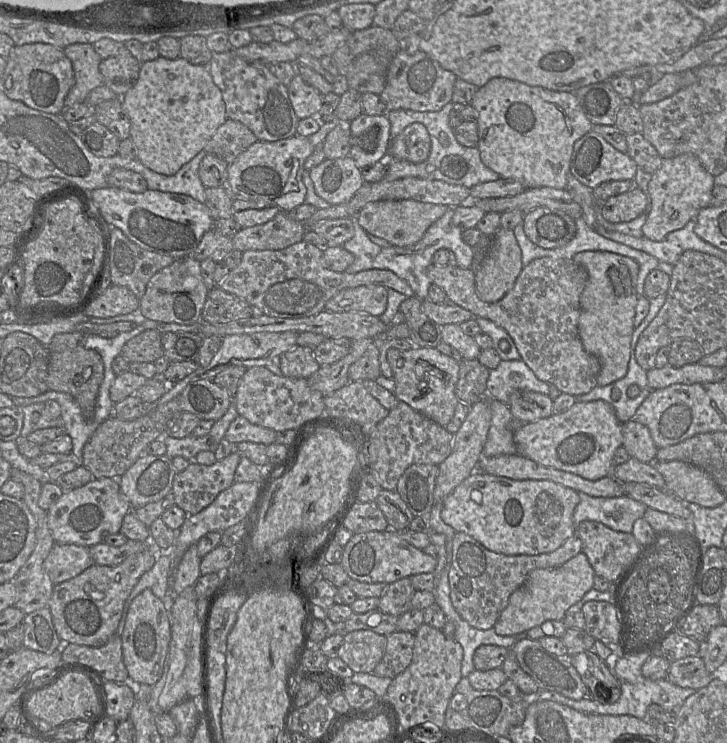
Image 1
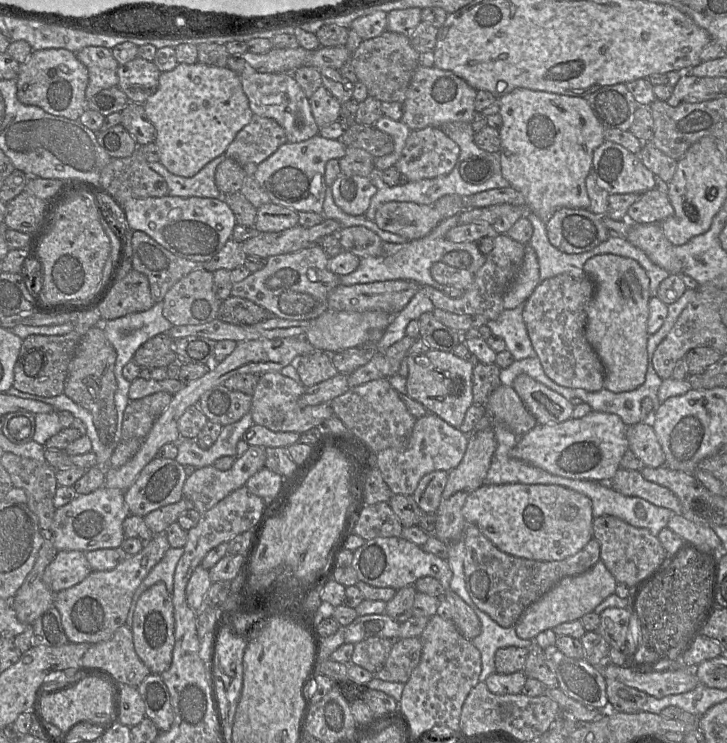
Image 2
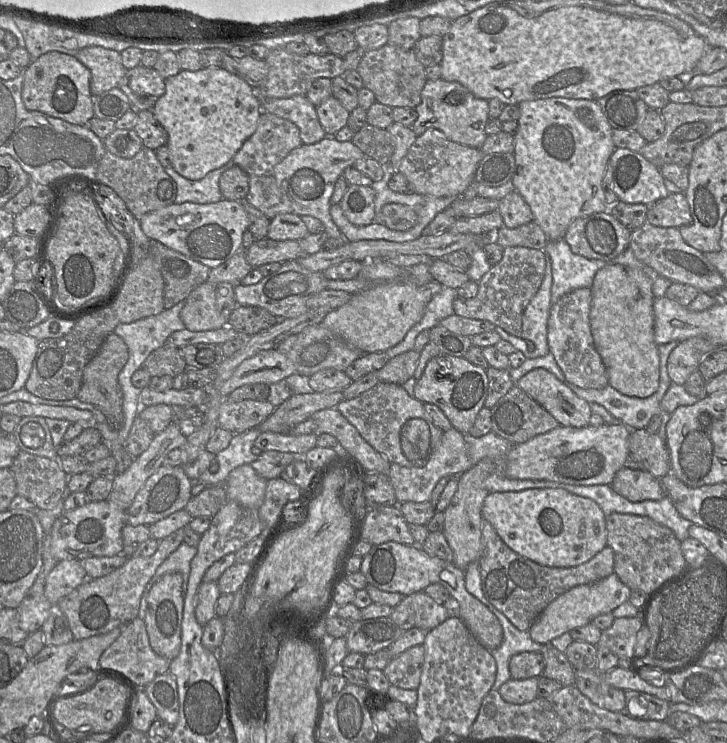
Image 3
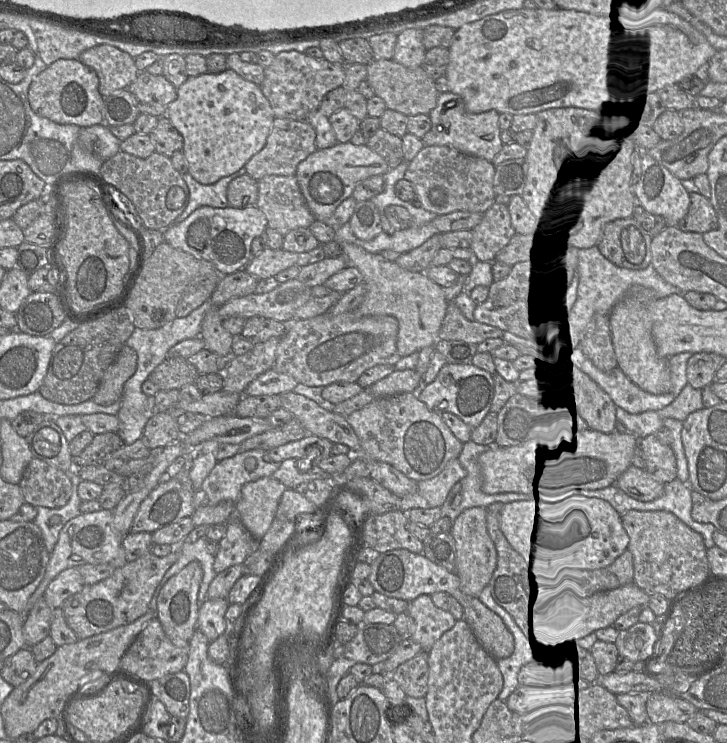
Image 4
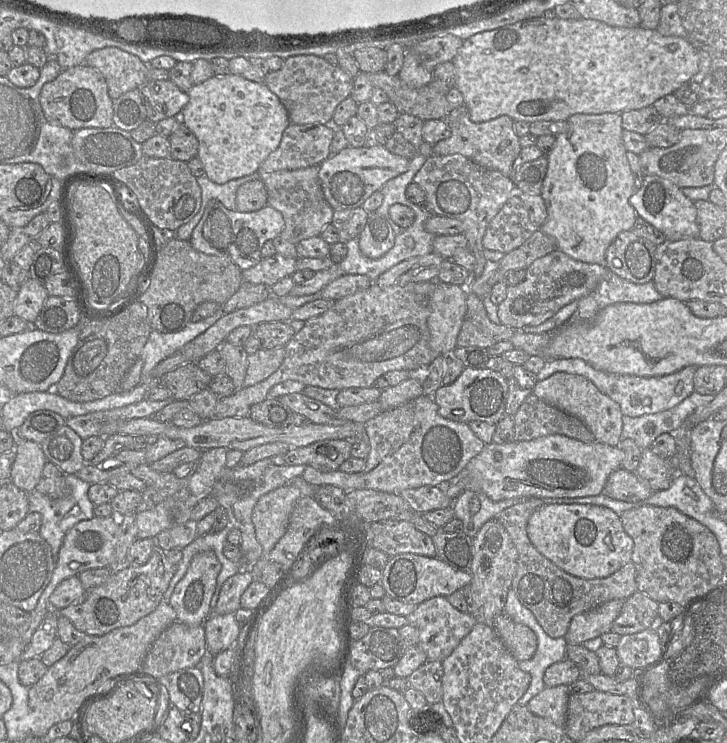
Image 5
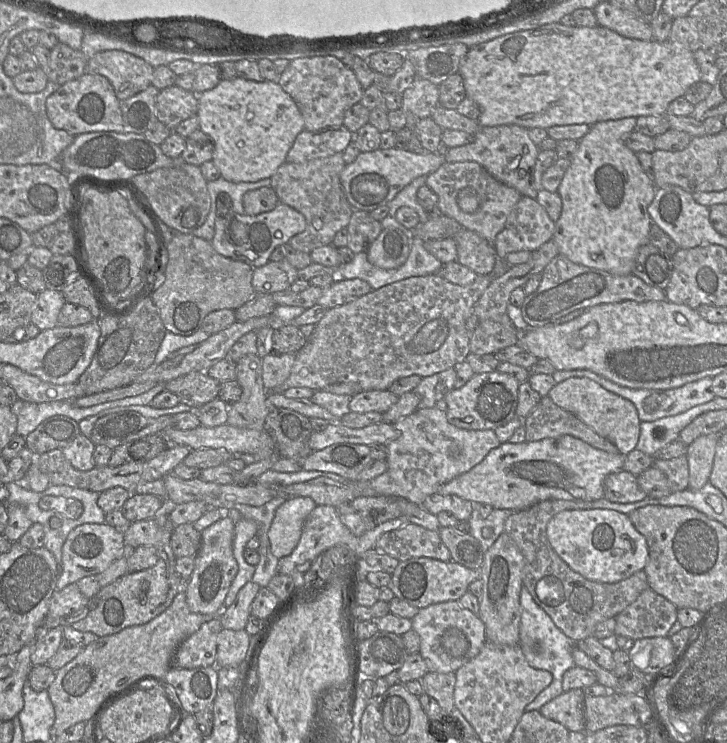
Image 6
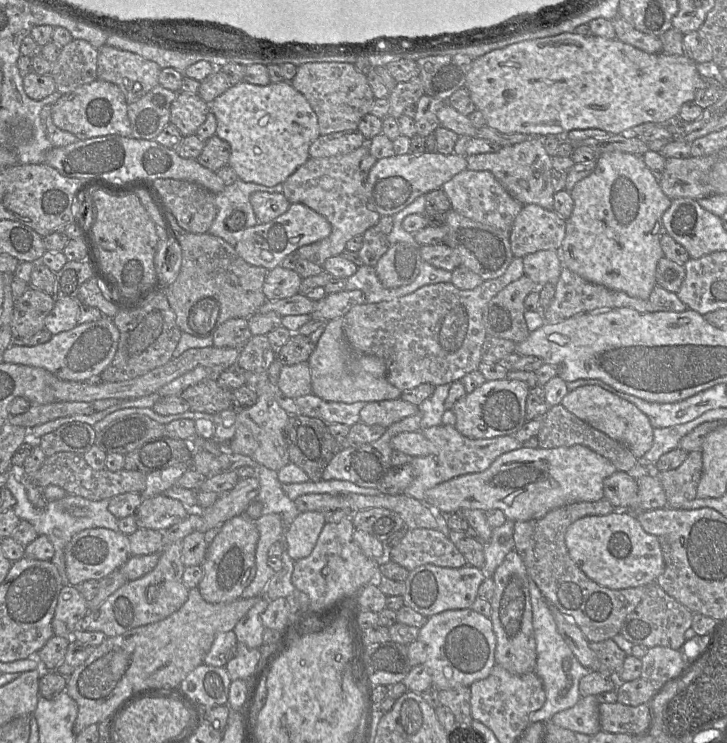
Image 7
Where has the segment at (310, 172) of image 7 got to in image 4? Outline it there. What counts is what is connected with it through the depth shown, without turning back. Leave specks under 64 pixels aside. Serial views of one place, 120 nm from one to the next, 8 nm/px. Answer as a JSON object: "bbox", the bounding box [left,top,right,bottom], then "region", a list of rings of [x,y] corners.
{"bbox":[256,175,316,236],"region":[[[267,175],[259,179],[257,185],[256,207],[266,216],[268,227],[276,230],[282,236],[300,227],[309,228],[316,220],[306,204],[295,175]]]}

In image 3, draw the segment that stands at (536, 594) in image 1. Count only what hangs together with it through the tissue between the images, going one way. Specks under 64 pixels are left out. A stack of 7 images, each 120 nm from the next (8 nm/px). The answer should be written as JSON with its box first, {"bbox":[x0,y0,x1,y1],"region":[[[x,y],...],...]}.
{"bbox":[528,573,631,645],"region":[[[615,573],[594,583],[571,588],[552,601],[538,616],[528,633],[531,639],[542,645],[571,630],[590,624],[602,614],[609,614],[625,602],[628,602],[631,589],[624,585]]]}

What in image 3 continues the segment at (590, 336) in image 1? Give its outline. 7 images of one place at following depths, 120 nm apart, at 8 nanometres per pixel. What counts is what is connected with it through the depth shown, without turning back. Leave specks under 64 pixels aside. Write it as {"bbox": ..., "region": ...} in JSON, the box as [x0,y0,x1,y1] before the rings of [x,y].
{"bbox":[591,263,660,397],"region":[[[607,263],[595,274],[591,289],[591,334],[606,367],[608,385],[628,397],[653,395],[659,387],[660,359],[653,335],[651,279],[641,270]]]}

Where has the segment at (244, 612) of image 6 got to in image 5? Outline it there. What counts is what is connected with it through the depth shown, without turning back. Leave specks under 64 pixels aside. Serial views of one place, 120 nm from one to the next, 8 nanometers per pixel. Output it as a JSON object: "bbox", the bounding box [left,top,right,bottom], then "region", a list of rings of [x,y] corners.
{"bbox":[213,571,253,614],"region":[[[240,571],[227,579],[220,588],[213,613],[234,614],[241,608],[241,596],[253,581],[250,571]]]}

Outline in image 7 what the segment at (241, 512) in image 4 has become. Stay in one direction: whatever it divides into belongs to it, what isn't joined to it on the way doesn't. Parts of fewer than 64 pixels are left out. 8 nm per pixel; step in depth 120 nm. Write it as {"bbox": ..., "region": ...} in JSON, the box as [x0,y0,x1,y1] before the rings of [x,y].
{"bbox":[284,512,326,561],"region":[[[300,512],[284,533],[286,550],[294,561],[308,557],[326,524],[320,512]]]}

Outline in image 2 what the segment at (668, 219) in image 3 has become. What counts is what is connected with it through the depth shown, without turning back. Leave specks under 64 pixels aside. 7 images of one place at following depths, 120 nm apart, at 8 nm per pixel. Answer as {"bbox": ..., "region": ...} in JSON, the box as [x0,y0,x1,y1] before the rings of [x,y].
{"bbox":[627,190,674,224],"region":[[[650,190],[640,195],[639,199],[628,209],[627,220],[631,223],[659,224],[674,214],[668,194]]]}

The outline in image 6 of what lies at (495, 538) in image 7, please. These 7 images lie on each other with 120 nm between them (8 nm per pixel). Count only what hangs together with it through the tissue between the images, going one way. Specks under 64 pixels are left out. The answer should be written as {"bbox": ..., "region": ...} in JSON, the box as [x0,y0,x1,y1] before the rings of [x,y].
{"bbox":[468,508,513,552],"region":[[[494,508],[487,518],[482,518],[478,510],[473,509],[468,520],[470,535],[479,542],[483,552],[494,543],[496,537],[505,532],[504,523],[513,513],[512,509]]]}

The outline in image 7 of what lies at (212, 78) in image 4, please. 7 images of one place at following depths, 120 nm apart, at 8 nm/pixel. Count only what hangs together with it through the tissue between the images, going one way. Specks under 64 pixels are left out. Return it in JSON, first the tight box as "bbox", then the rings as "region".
{"bbox":[209,81,321,186],"region":[[[242,81],[231,85],[223,94],[209,104],[210,112],[216,118],[215,135],[226,141],[231,148],[228,166],[244,182],[264,186],[276,186],[301,165],[309,160],[309,148],[321,134],[318,118],[307,99],[290,82],[270,82],[268,85],[254,85]]]}

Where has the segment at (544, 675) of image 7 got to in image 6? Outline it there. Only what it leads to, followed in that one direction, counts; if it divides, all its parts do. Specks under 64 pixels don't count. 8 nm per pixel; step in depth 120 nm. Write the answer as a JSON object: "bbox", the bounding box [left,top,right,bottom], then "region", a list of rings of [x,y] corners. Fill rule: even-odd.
{"bbox":[519,587,575,711],"region":[[[525,587],[522,588],[520,593],[520,611],[519,646],[526,657],[526,661],[531,667],[548,671],[552,675],[550,684],[525,708],[525,711],[539,711],[544,704],[564,692],[562,687],[563,674],[575,666],[572,657],[575,642],[555,625],[551,617],[537,605]],[[537,642],[540,646],[540,651],[533,650],[533,644]]]}

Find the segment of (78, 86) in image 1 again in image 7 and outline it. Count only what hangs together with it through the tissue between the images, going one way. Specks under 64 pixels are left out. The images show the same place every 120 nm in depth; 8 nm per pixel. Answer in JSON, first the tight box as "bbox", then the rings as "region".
{"bbox":[97,45,161,104],"region":[[[107,45],[97,50],[97,78],[119,87],[128,104],[159,85],[161,68],[155,62]]]}

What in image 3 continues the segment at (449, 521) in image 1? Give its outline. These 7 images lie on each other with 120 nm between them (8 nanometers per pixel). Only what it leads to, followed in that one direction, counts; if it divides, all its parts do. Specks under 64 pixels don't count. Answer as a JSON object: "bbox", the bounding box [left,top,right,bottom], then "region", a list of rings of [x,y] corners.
{"bbox":[481,489,607,566],"region":[[[563,489],[490,492],[481,513],[511,550],[543,566],[578,566],[607,546],[606,516],[600,507]]]}

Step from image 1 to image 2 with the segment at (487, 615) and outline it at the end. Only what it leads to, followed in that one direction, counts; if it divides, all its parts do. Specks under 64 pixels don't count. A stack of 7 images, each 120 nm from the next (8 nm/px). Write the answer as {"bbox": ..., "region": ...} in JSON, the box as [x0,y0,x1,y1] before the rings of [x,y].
{"bbox":[464,524,600,628],"region":[[[467,524],[464,530],[464,579],[474,605],[503,628],[511,628],[524,610],[561,579],[582,574],[600,560],[600,546],[592,538],[579,552],[559,561],[537,561],[500,551],[477,526]]]}

